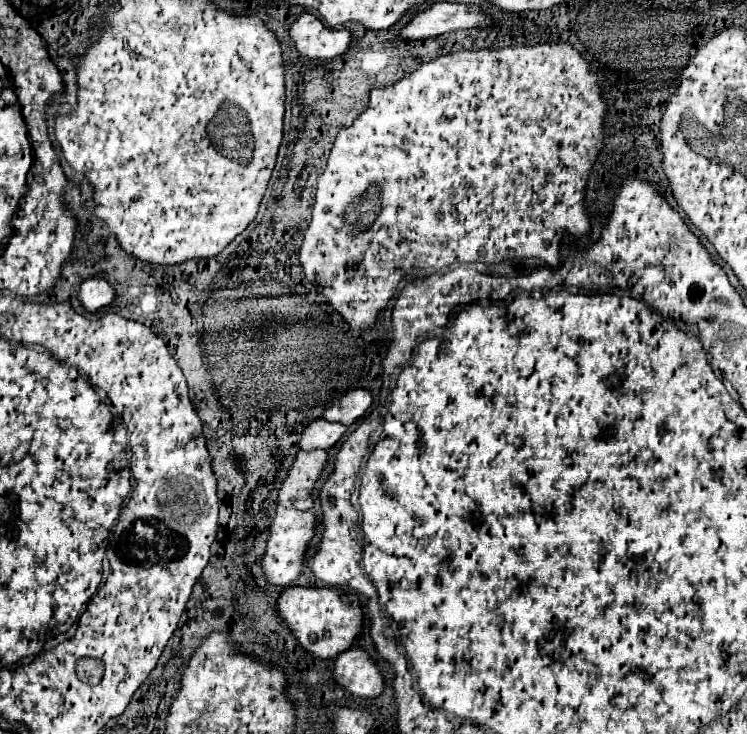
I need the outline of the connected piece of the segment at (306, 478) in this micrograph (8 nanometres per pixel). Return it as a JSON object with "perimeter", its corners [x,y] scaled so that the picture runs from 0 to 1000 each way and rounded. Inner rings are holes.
{"perimeter":[[[403,613],[395,621],[395,629],[384,651],[376,659],[373,687],[382,692],[416,695],[419,692],[419,681],[416,681],[419,665],[422,665],[422,657],[430,651],[435,632],[438,632],[435,613],[419,613],[419,616]]]}

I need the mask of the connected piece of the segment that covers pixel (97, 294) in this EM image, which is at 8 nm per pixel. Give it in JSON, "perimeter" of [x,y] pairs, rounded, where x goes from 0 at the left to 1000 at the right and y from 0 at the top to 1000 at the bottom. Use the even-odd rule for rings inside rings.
{"perimeter":[[[116,379],[106,392],[106,409],[119,425],[130,425],[154,411],[157,401],[138,379]]]}

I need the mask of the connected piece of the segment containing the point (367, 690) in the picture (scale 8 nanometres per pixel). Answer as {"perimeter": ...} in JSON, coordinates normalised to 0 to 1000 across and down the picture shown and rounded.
{"perimeter":[[[473,880],[448,896],[446,921],[454,935],[483,951],[505,951],[515,940],[515,926],[507,907],[481,880]]]}

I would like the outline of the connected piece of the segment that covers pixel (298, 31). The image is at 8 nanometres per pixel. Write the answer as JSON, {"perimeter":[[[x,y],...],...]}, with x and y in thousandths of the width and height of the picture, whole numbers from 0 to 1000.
{"perimeter":[[[403,19],[390,35],[390,54],[395,57],[400,74],[419,82],[435,82],[459,74],[467,65],[470,46],[465,41],[435,38],[419,19]]]}

